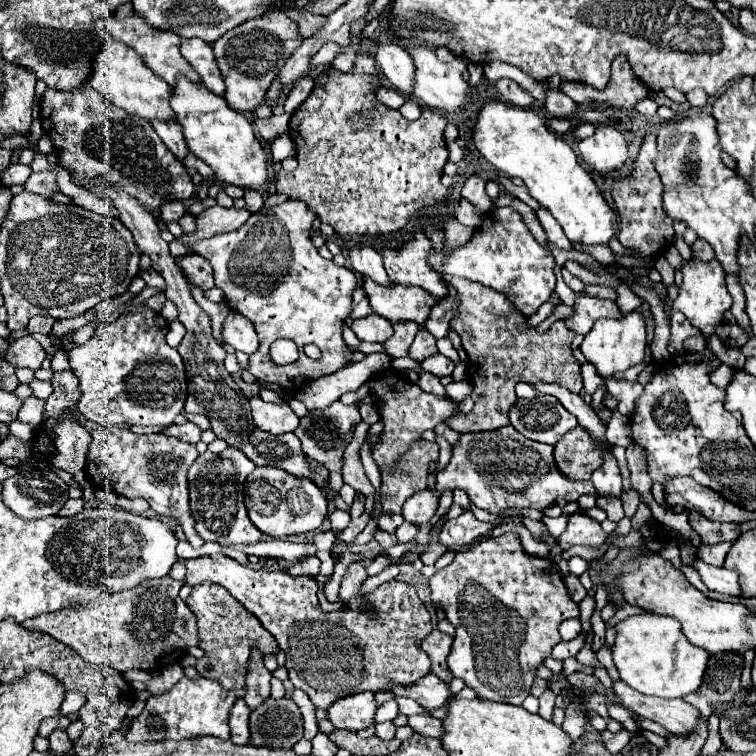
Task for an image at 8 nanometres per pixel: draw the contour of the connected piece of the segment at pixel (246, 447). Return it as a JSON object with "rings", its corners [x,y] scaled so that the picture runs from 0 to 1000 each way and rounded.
{"rings":[[[336,565],[328,575],[328,586],[320,586],[317,594],[339,615],[370,618],[392,631],[413,631],[413,636],[423,644],[429,644],[429,636],[434,634],[434,623],[429,618],[421,626],[413,626],[405,618],[397,581],[389,573],[360,575]]]}

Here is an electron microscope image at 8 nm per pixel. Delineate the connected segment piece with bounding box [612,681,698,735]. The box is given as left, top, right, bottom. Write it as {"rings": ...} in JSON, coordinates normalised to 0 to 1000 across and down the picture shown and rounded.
{"rings":[[[812,901],[810,914],[828,938],[873,956],[889,972],[913,972],[915,959],[923,959],[923,938],[905,925],[852,922],[849,917],[831,911],[831,906],[825,906],[823,901]]]}

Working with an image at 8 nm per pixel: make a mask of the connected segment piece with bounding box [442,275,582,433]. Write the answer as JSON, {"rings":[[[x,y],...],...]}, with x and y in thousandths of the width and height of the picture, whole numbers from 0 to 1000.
{"rings":[[[585,364],[585,369],[606,388],[608,403],[601,411],[595,433],[608,443],[611,459],[619,467],[619,496],[627,509],[624,528],[630,533],[619,549],[593,552],[587,560],[595,567],[606,573],[622,573],[669,565],[675,560],[672,544],[683,533],[680,509],[685,504],[735,504],[759,520],[770,517],[767,480],[757,467],[757,451],[762,440],[757,440],[746,425],[735,425],[725,440],[712,443],[706,433],[696,433],[696,419],[685,414],[664,388],[601,364]]]}

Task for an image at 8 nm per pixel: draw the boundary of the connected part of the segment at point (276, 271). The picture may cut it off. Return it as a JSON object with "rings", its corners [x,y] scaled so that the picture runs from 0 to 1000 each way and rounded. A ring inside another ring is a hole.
{"rings":[[[381,263],[373,271],[362,271],[362,274],[349,271],[344,279],[333,282],[331,290],[312,306],[288,308],[280,311],[278,316],[267,316],[254,324],[254,335],[267,337],[280,351],[286,380],[296,385],[304,409],[328,419],[328,425],[333,425],[341,440],[344,459],[331,472],[331,493],[344,504],[368,507],[378,517],[394,517],[394,512],[402,509],[402,504],[413,504],[423,496],[434,496],[442,493],[444,488],[452,488],[466,470],[458,462],[458,454],[452,448],[452,430],[458,427],[460,414],[466,411],[466,388],[474,372],[468,358],[463,358],[460,353],[450,353],[442,345],[423,340],[421,329],[410,316],[410,303],[415,290],[418,284],[407,276],[407,271],[402,271],[402,266]],[[370,446],[386,448],[397,462],[397,472],[386,483],[362,483],[357,475],[354,467],[357,454]],[[407,454],[415,454],[426,464],[426,472],[421,478],[405,472],[402,456]]]}

